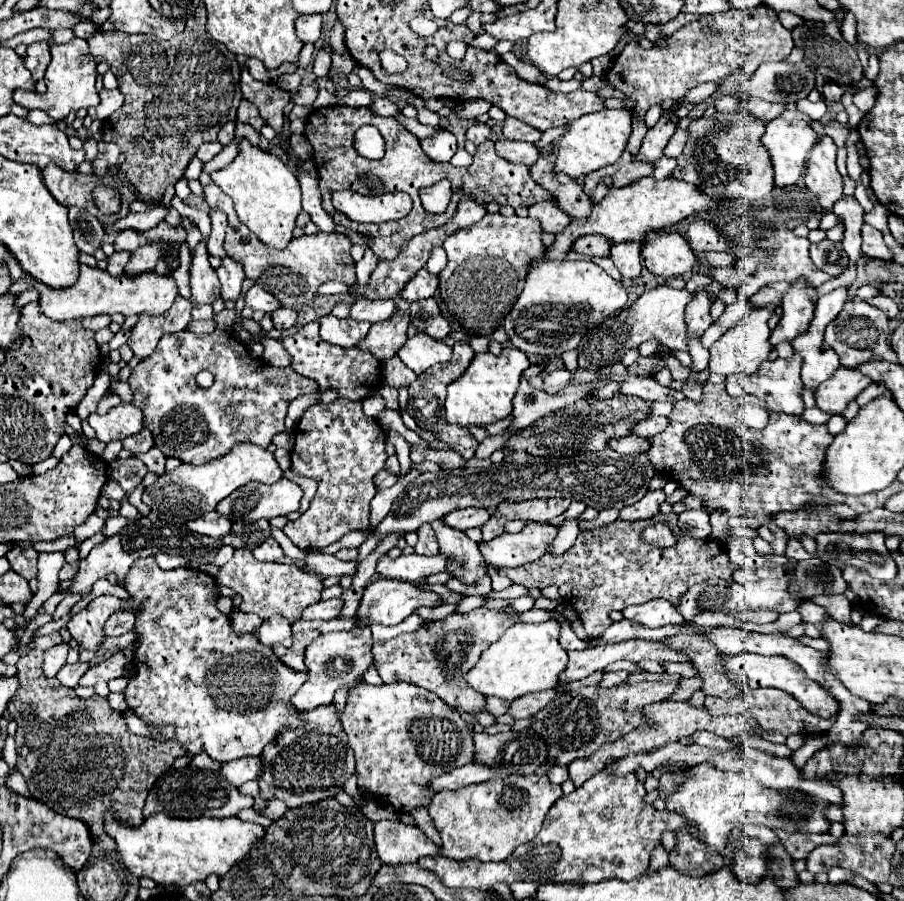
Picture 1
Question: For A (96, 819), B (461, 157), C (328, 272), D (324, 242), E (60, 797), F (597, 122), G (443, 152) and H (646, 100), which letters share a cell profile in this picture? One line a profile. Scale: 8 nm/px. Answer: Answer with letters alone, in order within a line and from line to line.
A E
B
C D
F
G
H

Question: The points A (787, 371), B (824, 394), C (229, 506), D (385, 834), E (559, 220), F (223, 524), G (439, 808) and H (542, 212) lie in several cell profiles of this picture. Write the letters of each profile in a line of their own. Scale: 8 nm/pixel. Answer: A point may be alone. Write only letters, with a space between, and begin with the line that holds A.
A
B
C
D
E H
F
G

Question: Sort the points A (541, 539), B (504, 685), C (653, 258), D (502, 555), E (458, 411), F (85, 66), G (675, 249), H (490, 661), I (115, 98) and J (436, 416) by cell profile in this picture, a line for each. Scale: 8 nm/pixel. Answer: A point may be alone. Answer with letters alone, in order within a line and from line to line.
A D
B H
C G
E
F
I
J

